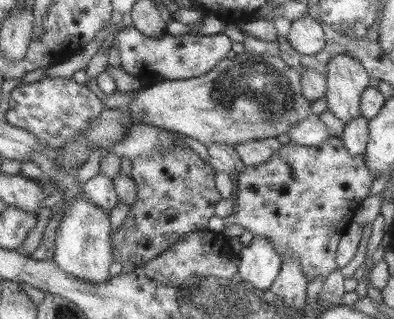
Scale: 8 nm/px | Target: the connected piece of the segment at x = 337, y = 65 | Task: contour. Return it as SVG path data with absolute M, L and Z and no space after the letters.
M348 54L332 56L325 65L325 92L323 97L327 109L343 124L362 116L360 110L361 93L368 85L368 77L362 69L363 65L355 57Z

